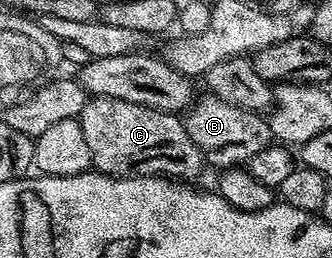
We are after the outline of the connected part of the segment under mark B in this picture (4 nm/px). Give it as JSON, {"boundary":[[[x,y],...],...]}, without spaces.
{"boundary":[[[213,94],[199,95],[190,105],[184,116],[184,123],[188,132],[188,138],[196,142],[196,146],[204,154],[208,154],[208,160],[214,164],[220,164],[222,168],[232,168],[245,165],[252,158],[252,154],[259,153],[272,143],[270,134],[270,121],[265,115],[257,112],[249,112],[240,106],[232,106],[228,102],[221,100],[219,96]]]}

